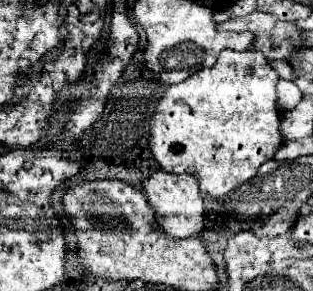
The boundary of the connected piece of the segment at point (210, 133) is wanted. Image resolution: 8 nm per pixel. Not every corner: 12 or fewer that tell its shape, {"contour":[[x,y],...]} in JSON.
{"contour":[[219,53],[151,119],[163,171],[223,197],[281,145],[279,73]]}

